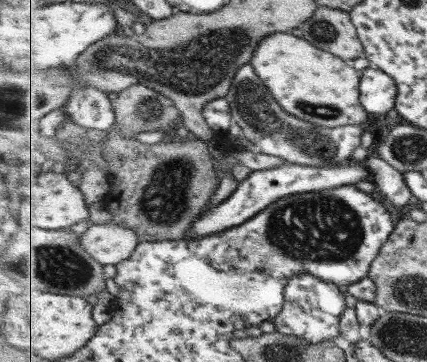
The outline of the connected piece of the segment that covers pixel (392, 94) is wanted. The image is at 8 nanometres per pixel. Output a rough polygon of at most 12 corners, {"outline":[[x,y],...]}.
{"outline":[[376,67],[361,74],[360,100],[368,113],[395,109],[396,81]]}

